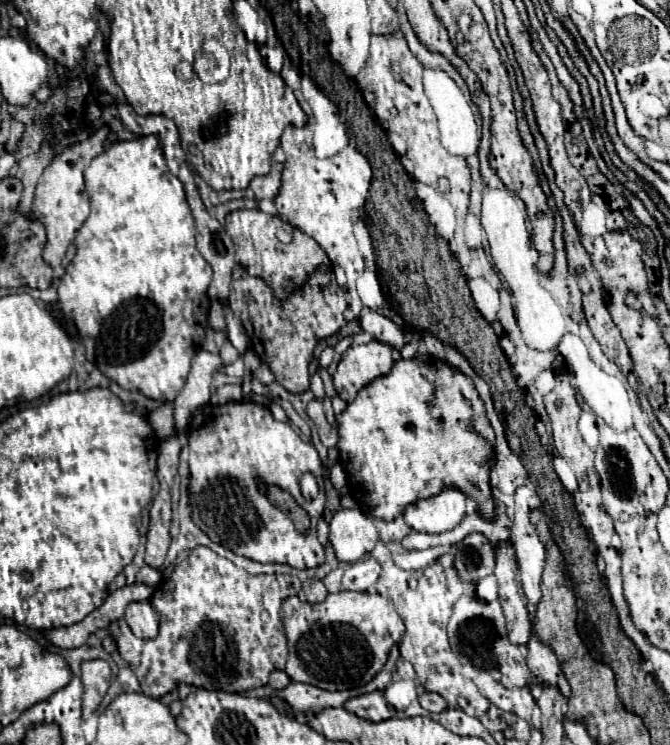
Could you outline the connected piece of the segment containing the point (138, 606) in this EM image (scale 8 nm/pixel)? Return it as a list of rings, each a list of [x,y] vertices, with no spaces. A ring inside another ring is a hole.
[[[129,603],[125,609],[125,621],[133,635],[139,639],[153,639],[159,631],[159,615],[153,611],[151,603]]]

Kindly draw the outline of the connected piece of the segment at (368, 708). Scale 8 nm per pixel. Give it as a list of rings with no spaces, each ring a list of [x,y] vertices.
[[[373,691],[373,693],[361,695],[361,697],[349,699],[345,703],[345,709],[349,713],[355,713],[357,717],[373,721],[373,723],[379,723],[379,721],[385,721],[385,719],[393,719],[397,715],[395,709],[387,703],[387,699],[385,699],[385,695],[381,691]]]

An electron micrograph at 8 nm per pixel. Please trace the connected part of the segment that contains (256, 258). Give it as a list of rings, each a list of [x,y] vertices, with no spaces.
[[[239,209],[227,215],[225,223],[237,249],[237,263],[243,265],[249,275],[267,281],[277,299],[285,299],[295,287],[299,287],[321,263],[325,263],[325,251],[317,241],[277,215],[267,215],[261,209]]]

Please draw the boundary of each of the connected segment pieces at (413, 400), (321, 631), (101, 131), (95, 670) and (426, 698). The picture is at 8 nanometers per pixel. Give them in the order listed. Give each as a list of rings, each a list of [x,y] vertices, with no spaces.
[[[405,359],[395,361],[389,375],[377,377],[363,387],[357,399],[337,415],[337,429],[339,463],[349,479],[349,493],[357,501],[361,495],[371,517],[393,521],[403,515],[407,505],[433,497],[443,487],[457,487],[463,493],[469,493],[485,517],[493,515],[495,503],[489,473],[495,461],[495,433],[485,417],[485,405],[477,395],[473,381],[459,371],[453,371],[449,365],[441,361],[429,361],[423,365]]]
[[[339,591],[327,595],[323,603],[307,603],[299,597],[289,597],[281,605],[281,619],[289,643],[289,659],[285,669],[287,675],[293,681],[309,683],[327,691],[343,691],[369,683],[383,669],[391,647],[399,643],[401,635],[405,635],[405,623],[397,611],[393,611],[391,599],[373,593]]]
[[[103,125],[87,141],[81,141],[81,143],[75,143],[75,145],[63,149],[59,155],[55,155],[51,159],[51,163],[47,165],[45,173],[39,179],[39,185],[35,191],[35,201],[33,201],[33,215],[45,225],[47,245],[43,251],[43,259],[51,267],[61,265],[69,243],[73,243],[73,239],[75,239],[77,229],[89,217],[89,195],[83,185],[83,171],[97,155],[103,153],[103,143],[105,143],[107,135],[109,135],[109,127]]]
[[[103,659],[85,661],[81,665],[81,681],[85,687],[83,693],[83,719],[89,719],[95,709],[99,707],[103,695],[109,689],[111,683],[111,667]]]
[[[423,691],[419,695],[419,703],[421,703],[423,709],[427,709],[431,713],[441,713],[443,709],[447,709],[445,699],[441,695],[437,695],[437,693],[431,693],[431,691]]]

